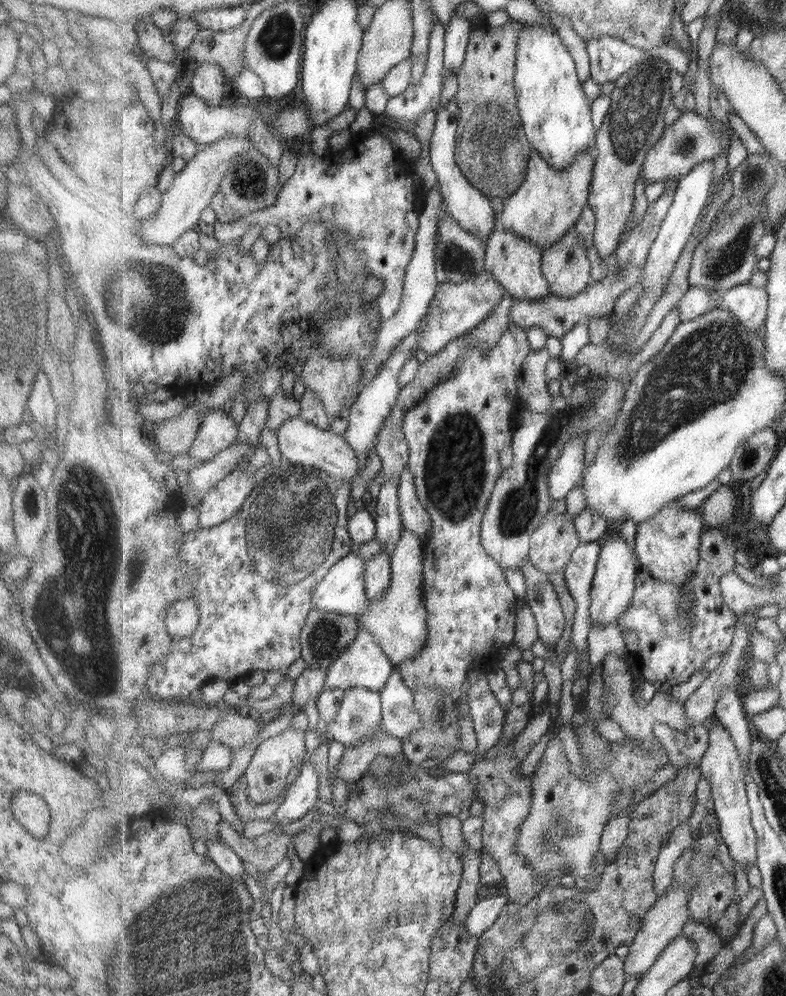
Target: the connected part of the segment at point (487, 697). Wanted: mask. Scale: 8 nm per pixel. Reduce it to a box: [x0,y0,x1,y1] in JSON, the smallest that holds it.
[467,670,506,754]

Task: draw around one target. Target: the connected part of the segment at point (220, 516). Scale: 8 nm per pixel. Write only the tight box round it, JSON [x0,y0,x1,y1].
[198,470,256,527]

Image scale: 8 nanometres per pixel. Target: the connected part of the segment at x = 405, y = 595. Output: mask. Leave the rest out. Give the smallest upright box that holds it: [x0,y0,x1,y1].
[357,528,428,665]

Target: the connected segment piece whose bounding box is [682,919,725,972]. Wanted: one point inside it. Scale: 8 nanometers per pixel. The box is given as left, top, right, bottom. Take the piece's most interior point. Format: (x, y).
(708, 941)

